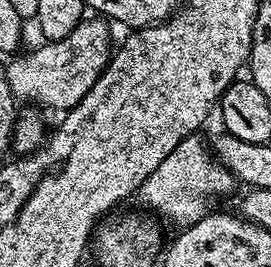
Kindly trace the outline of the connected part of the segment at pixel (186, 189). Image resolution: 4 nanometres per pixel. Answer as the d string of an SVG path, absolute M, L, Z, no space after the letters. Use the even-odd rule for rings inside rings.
M199 134L188 135L179 142L162 164L150 173L136 194L138 199L150 207L149 210L160 213L180 229L192 227L204 219L208 213L204 207L206 195L224 195L236 185L231 173L217 161L209 146L200 138Z

